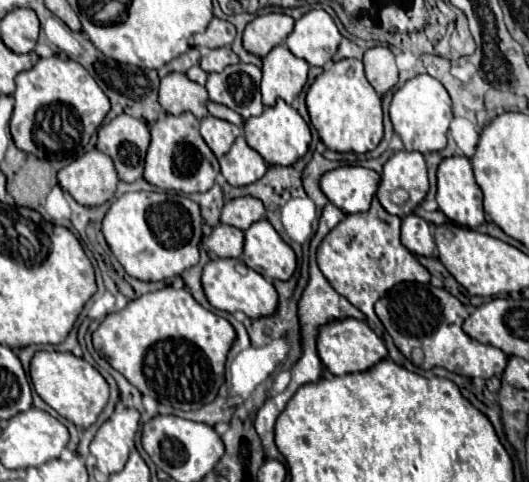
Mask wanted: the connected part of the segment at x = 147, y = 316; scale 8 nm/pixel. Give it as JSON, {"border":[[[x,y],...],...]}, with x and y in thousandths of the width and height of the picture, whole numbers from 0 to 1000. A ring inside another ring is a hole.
{"border":[[[323,593],[267,610],[233,643],[206,651],[176,689],[176,722],[195,734],[206,755],[225,768],[267,817],[338,851],[369,851],[406,830],[425,793],[425,747],[437,705],[444,705],[444,685],[425,660],[384,639],[350,598],[331,602]]]}

